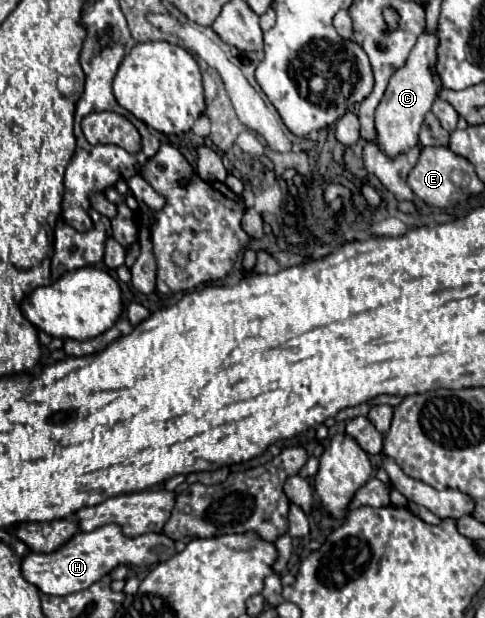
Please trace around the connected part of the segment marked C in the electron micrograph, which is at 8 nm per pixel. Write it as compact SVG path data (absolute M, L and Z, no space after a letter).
M424 32L418 38L416 46L412 48L406 64L392 74L384 98L380 100L374 114L376 138L372 142L388 158L404 154L418 144L418 130L424 122L426 112L430 112L432 102L438 98L438 88L440 88L434 74L430 72L430 66L434 64L436 64L436 32Z

